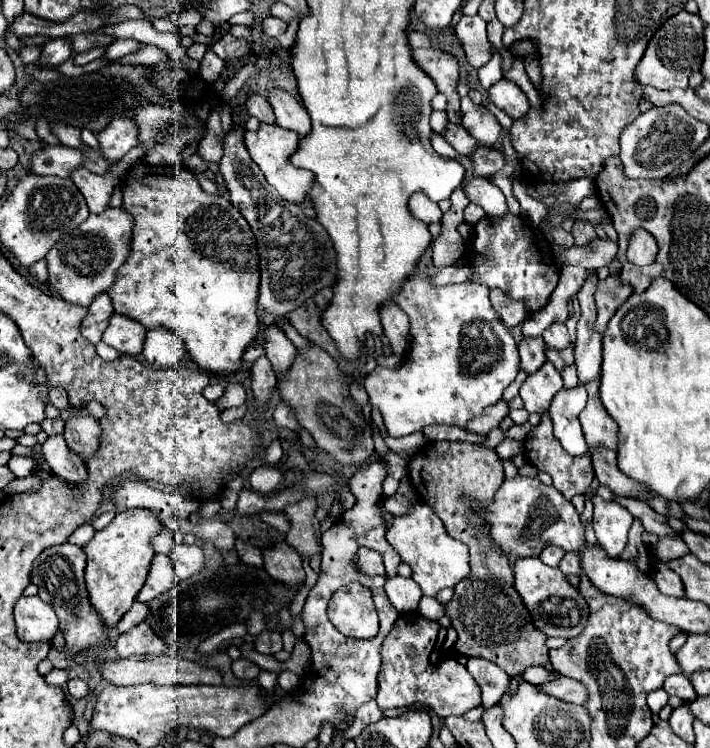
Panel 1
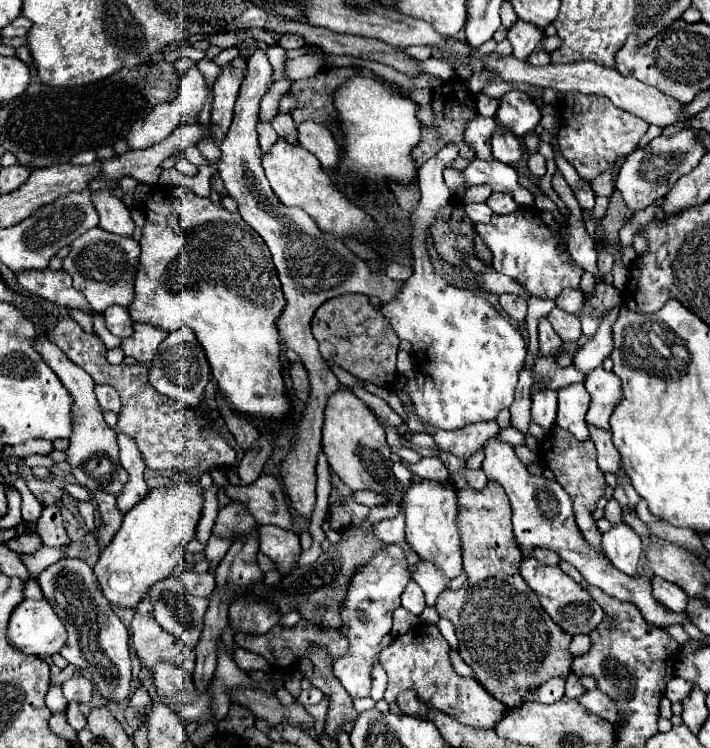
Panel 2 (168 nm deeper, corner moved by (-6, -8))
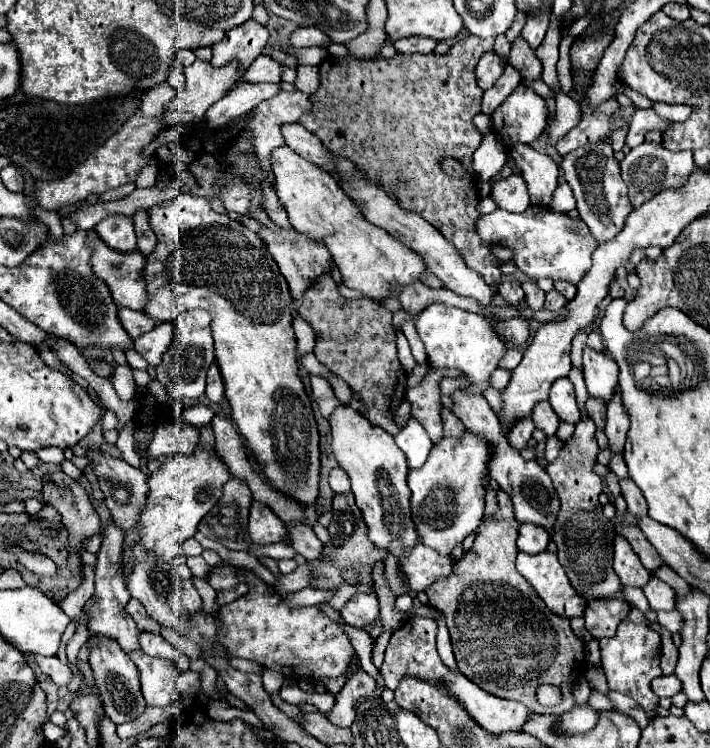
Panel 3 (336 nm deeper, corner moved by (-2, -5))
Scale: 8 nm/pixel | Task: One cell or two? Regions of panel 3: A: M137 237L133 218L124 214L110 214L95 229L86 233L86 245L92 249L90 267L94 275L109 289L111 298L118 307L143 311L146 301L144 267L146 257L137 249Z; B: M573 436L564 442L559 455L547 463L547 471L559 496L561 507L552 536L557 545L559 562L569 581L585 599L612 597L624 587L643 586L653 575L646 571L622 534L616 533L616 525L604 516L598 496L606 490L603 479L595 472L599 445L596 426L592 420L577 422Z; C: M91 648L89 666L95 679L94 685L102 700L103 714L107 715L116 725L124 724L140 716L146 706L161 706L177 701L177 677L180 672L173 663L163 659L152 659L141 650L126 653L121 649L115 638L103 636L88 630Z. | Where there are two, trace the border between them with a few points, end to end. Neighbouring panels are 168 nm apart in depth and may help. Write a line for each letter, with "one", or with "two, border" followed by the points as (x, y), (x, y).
A: two, border (94, 229), (108, 245), (119, 251), (136, 249)
B: two, border (616, 533), (612, 539), (612, 567), (623, 587)
C: two, border (128, 653), (127, 655), (138, 670), (140, 692), (146, 705)

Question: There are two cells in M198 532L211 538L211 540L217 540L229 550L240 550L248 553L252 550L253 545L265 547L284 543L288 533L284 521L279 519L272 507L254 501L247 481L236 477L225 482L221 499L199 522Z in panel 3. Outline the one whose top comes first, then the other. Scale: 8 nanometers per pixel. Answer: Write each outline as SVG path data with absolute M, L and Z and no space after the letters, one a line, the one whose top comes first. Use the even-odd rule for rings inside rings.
M236 477L230 478L222 488L221 499L213 505L209 513L199 522L198 532L201 532L207 538L211 538L211 540L217 540L229 550L240 550L250 553L254 545L248 530L252 502L254 502L254 498L247 481Z
M262 502L251 503L248 530L254 545L259 547L287 540L288 531L284 521L279 519L272 507Z

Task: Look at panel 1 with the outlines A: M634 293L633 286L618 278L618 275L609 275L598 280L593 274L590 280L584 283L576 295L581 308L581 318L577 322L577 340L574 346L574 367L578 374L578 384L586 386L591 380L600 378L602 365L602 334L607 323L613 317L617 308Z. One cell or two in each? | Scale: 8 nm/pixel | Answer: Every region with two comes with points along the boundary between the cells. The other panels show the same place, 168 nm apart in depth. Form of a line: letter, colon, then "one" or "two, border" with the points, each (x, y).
A: two, border (597, 279), (593, 294), (596, 307), (594, 328), (601, 334)

